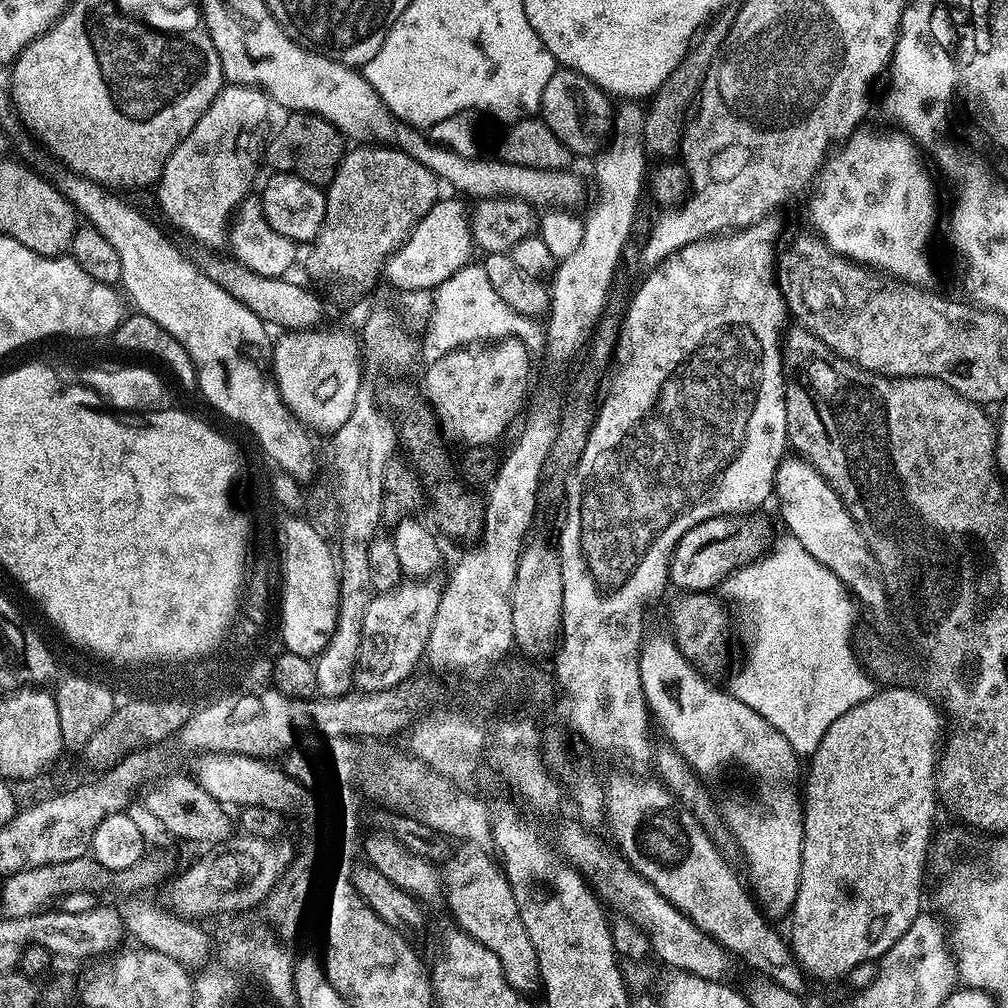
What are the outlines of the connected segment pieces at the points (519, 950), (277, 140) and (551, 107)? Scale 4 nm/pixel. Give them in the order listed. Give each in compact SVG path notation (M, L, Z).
M460 846L448 861L442 864L442 896L448 899L448 908L460 931L470 934L486 950L494 953L494 958L502 962L502 970L510 982L510 986L521 994L532 994L541 987L540 963L534 950L534 942L530 942L530 934L526 934L526 926L522 926L522 914L518 914L518 902L514 902L514 894L510 890L510 882L504 876L504 869L491 855L487 856L480 846Z
M293 112L285 117L284 125L277 130L276 137L267 141L266 164L276 172L294 174L311 184L327 186L344 157L346 137L329 120L312 112Z
M560 66L554 74L550 74L550 82L546 82L546 90L542 90L538 116L577 157L591 157L607 141L612 131L614 104L611 102L609 93L593 80L574 68Z

